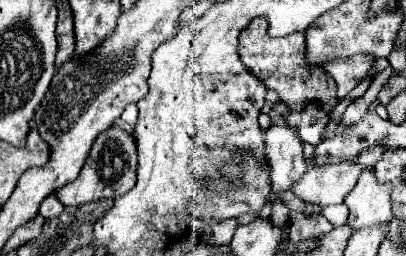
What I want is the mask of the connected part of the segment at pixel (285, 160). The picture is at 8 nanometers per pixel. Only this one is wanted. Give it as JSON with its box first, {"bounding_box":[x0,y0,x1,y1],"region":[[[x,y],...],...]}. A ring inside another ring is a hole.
{"bounding_box":[265,116,307,224],"region":[[[275,116],[265,132],[265,156],[271,168],[271,202],[275,204],[271,218],[275,224],[283,224],[289,218],[289,210],[277,200],[277,194],[291,190],[291,184],[295,184],[307,170],[303,142],[297,130],[291,128],[283,116]]]}

